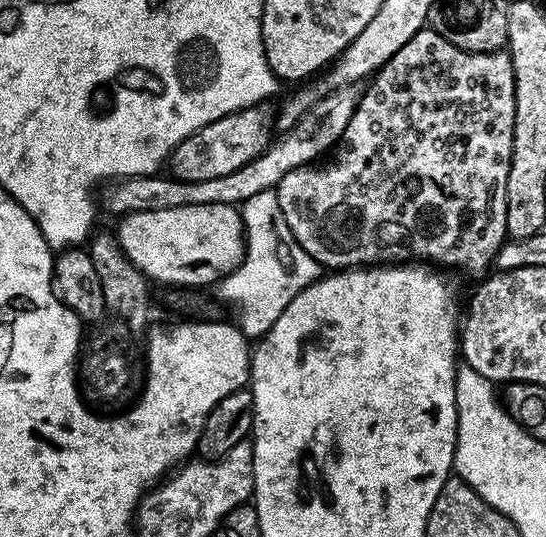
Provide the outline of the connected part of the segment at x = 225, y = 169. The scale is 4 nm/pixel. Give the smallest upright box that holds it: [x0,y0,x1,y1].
[169,103,273,181]

